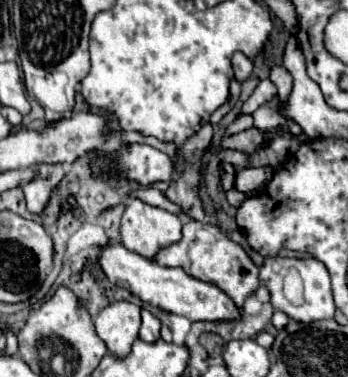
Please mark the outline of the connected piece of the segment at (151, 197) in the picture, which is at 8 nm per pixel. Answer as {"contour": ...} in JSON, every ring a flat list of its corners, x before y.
{"contour":[[152,187,138,189,138,191,134,191,130,197,132,197,132,199,136,199,136,197,138,197,138,199,142,199,142,201,150,203,150,205,164,207,166,211,170,211,170,213,174,213,174,215,178,215,178,217,182,217,182,215,184,215,184,213,180,211,180,207,176,207,172,201,168,201,168,199,166,199,166,195,164,195,164,193,156,191,156,189,152,189]]}

